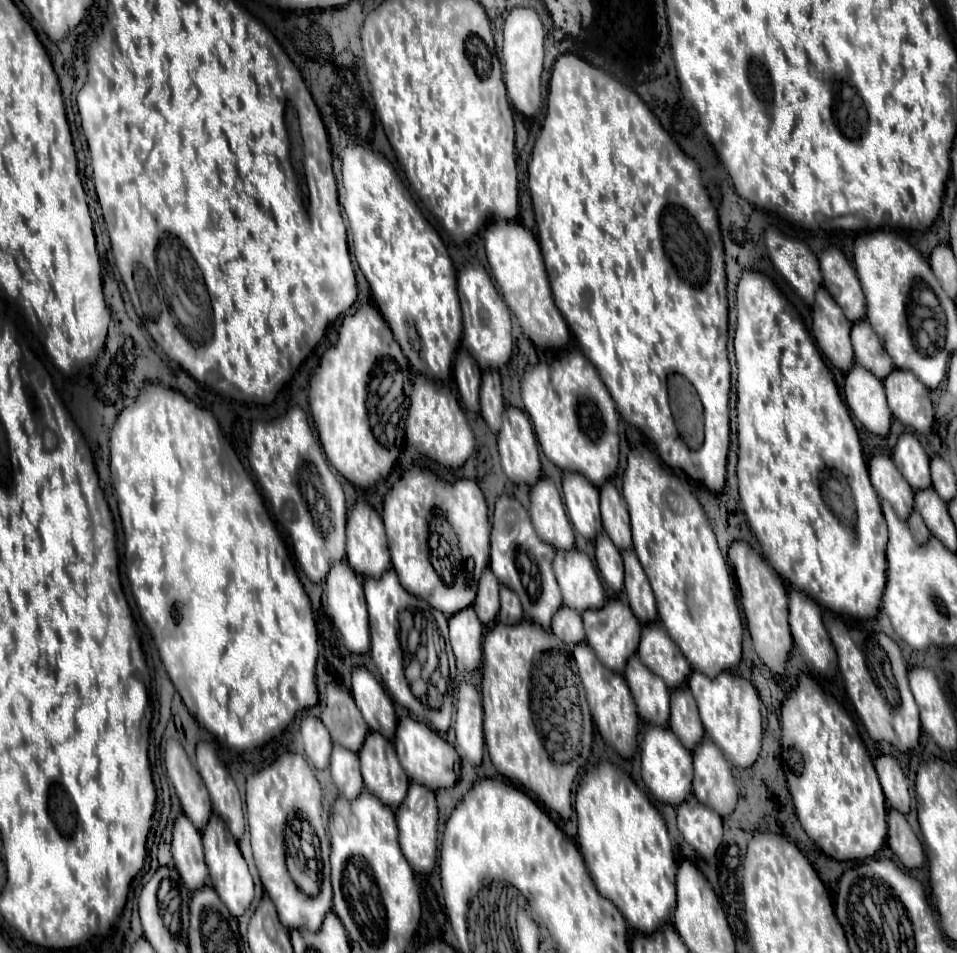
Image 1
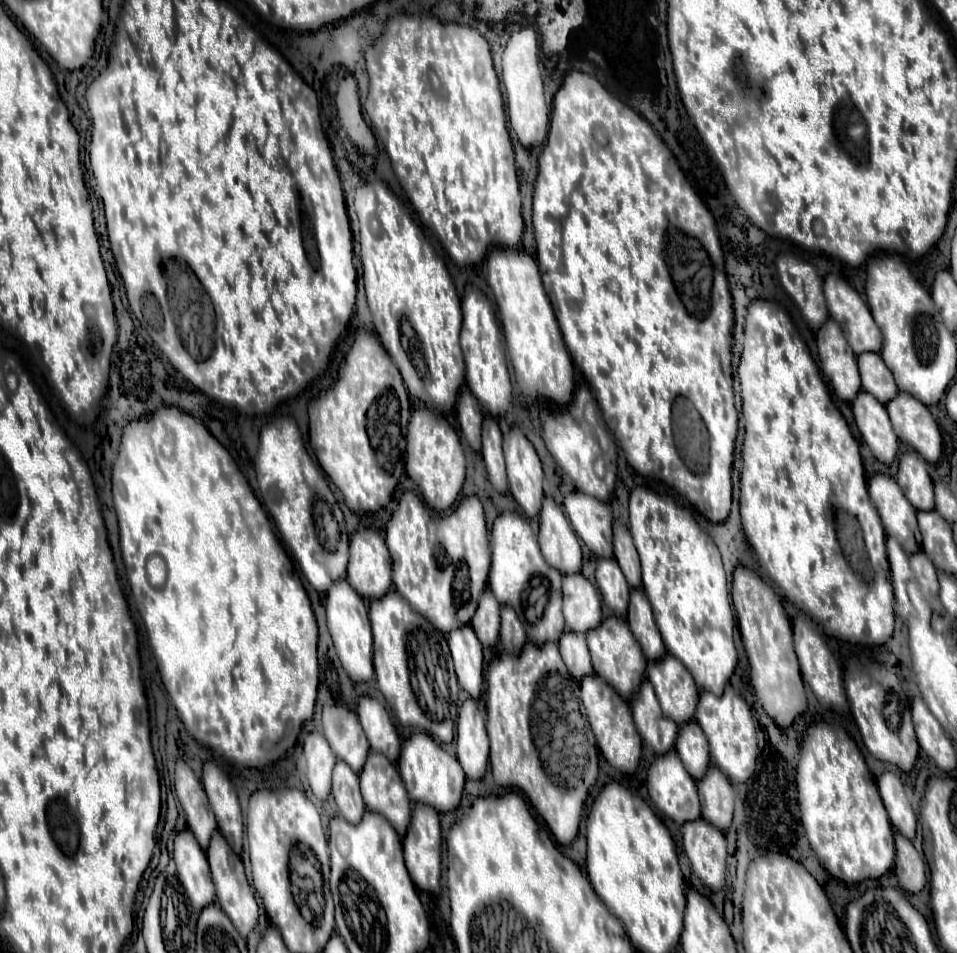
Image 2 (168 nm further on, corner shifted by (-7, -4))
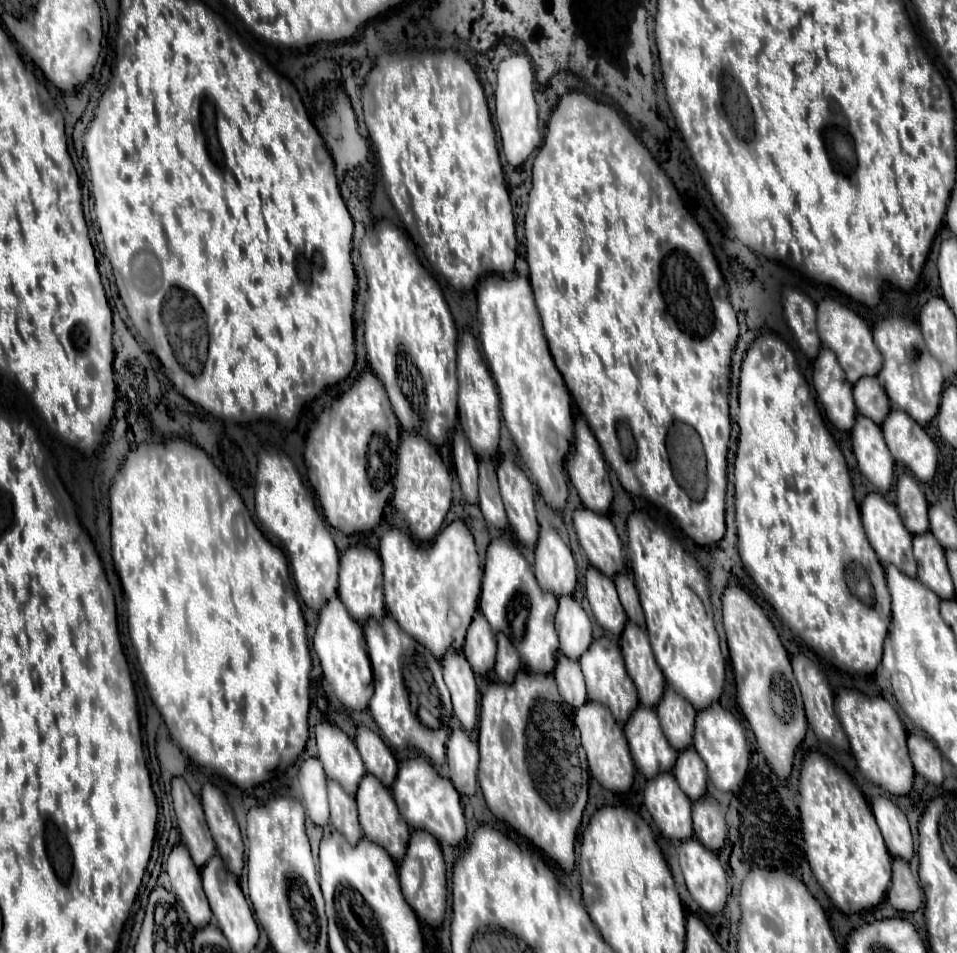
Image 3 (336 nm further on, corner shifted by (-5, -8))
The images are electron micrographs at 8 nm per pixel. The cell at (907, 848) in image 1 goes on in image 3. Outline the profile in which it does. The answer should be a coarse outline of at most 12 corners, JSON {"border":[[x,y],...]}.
{"border":[[893,859],[887,901],[897,911],[917,911],[923,891],[909,863]]}

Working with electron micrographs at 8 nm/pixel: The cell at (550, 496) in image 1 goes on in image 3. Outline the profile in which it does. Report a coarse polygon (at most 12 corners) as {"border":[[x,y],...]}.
{"border":[[553,527],[539,531],[535,573],[557,597],[575,591],[573,551]]}

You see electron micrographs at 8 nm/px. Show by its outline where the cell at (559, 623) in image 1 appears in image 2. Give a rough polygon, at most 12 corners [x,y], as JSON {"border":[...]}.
{"border":[[565,631],[557,645],[573,679],[593,673],[585,635]]}

